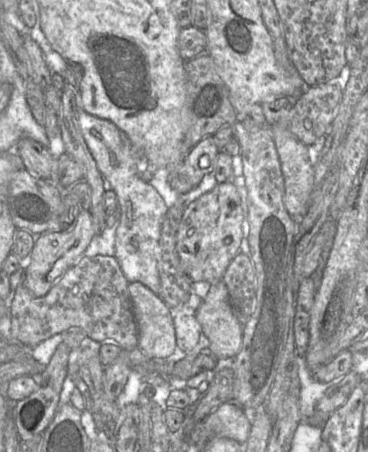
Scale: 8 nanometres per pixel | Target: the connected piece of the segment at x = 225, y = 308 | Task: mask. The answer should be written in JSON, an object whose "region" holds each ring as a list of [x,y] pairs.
{"region":[[[222,280],[211,285],[196,318],[209,341],[208,347],[219,360],[235,358],[242,345],[244,320],[233,308]]]}

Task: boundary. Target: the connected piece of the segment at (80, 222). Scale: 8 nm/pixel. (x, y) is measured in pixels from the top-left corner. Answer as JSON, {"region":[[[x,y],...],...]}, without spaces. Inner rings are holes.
{"region":[[[81,210],[74,226],[70,230],[63,232],[46,231],[35,236],[35,244],[30,255],[21,261],[21,268],[25,269],[23,274],[23,285],[35,297],[46,295],[49,290],[63,277],[63,275],[85,255],[85,251],[89,246],[93,236],[95,235],[94,222],[90,210]]]}

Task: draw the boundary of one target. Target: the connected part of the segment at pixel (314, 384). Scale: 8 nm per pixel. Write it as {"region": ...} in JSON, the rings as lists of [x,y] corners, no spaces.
{"region":[[[303,356],[297,357],[297,370],[300,378],[299,410],[302,420],[308,420],[315,415],[317,403],[330,384],[313,378]]]}

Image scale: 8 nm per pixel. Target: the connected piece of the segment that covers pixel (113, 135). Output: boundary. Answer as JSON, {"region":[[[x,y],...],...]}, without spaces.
{"region":[[[79,107],[77,121],[97,168],[107,186],[117,195],[121,215],[116,229],[115,256],[120,268],[129,283],[140,282],[159,294],[160,236],[169,208],[156,189],[140,178],[136,163],[130,154],[132,143],[123,131],[112,122],[92,116]]]}

